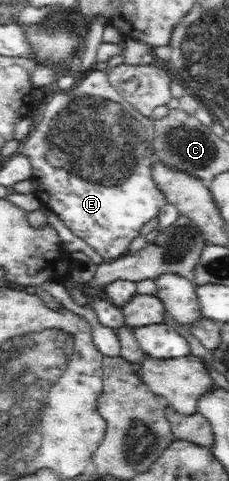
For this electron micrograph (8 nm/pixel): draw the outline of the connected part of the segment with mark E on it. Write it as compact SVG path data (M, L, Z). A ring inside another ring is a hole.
M101 71L88 72L77 87L67 91L55 89L45 98L39 114L18 151L29 160L35 197L101 257L110 260L129 254L128 245L139 237L141 227L169 202L153 178L157 162L152 155L153 145L157 145L155 123L129 104Z

